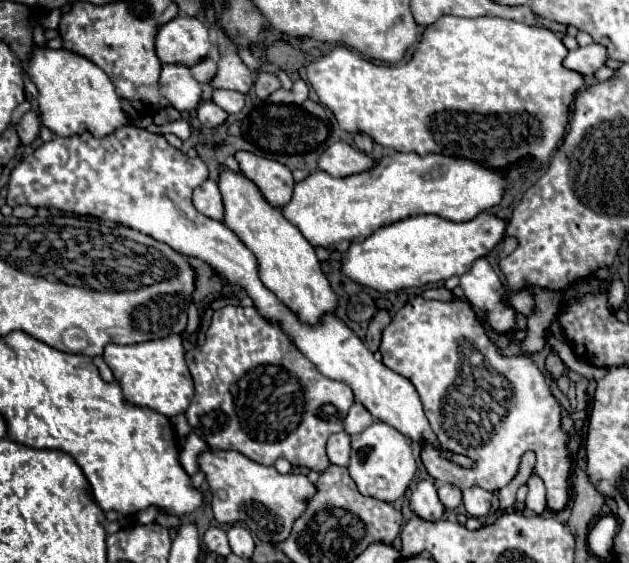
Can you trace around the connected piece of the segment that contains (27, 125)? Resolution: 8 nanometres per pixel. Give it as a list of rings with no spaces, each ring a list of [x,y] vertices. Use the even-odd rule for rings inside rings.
[[[33,110],[25,112],[21,122],[17,124],[17,132],[19,132],[19,138],[21,138],[23,144],[31,144],[39,134],[39,116],[37,116],[37,112],[33,112]]]

